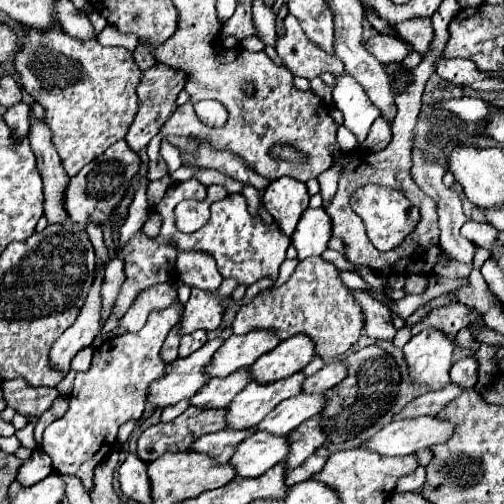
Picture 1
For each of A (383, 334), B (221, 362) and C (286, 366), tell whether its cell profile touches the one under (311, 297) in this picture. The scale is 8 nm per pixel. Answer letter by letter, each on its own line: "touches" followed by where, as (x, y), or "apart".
A: touches (361, 309)
B: touches (260, 330)
C: touches (306, 336)

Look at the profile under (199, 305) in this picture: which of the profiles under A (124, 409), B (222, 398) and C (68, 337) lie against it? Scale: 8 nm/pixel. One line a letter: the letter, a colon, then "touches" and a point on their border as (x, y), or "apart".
A: touches (181, 314)
B: apart
C: apart

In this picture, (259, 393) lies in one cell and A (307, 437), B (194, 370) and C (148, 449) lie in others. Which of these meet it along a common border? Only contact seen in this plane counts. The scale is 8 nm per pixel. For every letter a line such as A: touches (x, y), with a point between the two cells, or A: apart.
A: apart
B: apart
C: touches (224, 418)

